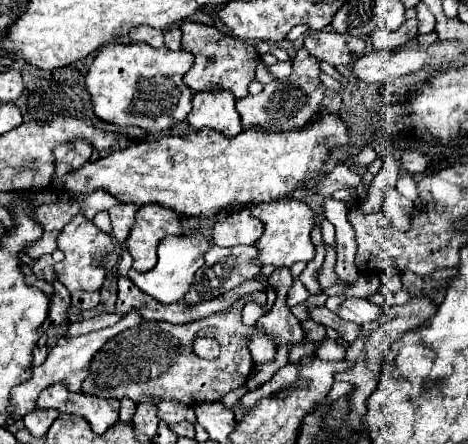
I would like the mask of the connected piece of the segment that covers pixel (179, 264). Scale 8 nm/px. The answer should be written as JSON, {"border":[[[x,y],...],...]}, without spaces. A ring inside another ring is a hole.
{"border":[[[195,232],[195,234],[185,234],[185,236],[173,236],[173,238],[165,238],[165,242],[159,244],[159,260],[155,264],[153,270],[149,272],[137,272],[137,270],[129,270],[127,278],[147,296],[155,298],[161,304],[175,304],[181,302],[181,298],[185,296],[185,292],[189,290],[191,282],[193,282],[193,274],[195,270],[201,268],[203,262],[203,254],[205,250],[209,250],[213,246],[213,242],[209,238],[203,238],[203,234]]]}

